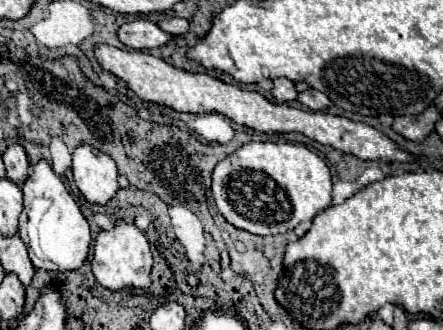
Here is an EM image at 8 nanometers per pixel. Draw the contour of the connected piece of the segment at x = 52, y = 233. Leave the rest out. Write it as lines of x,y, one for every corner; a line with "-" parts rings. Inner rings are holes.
46,161
32,169
32,177
22,185
24,211
20,215
20,239
24,241
30,261
36,269
44,271
74,271
82,267
90,249
90,227
72,195
66,191
62,179
52,171

